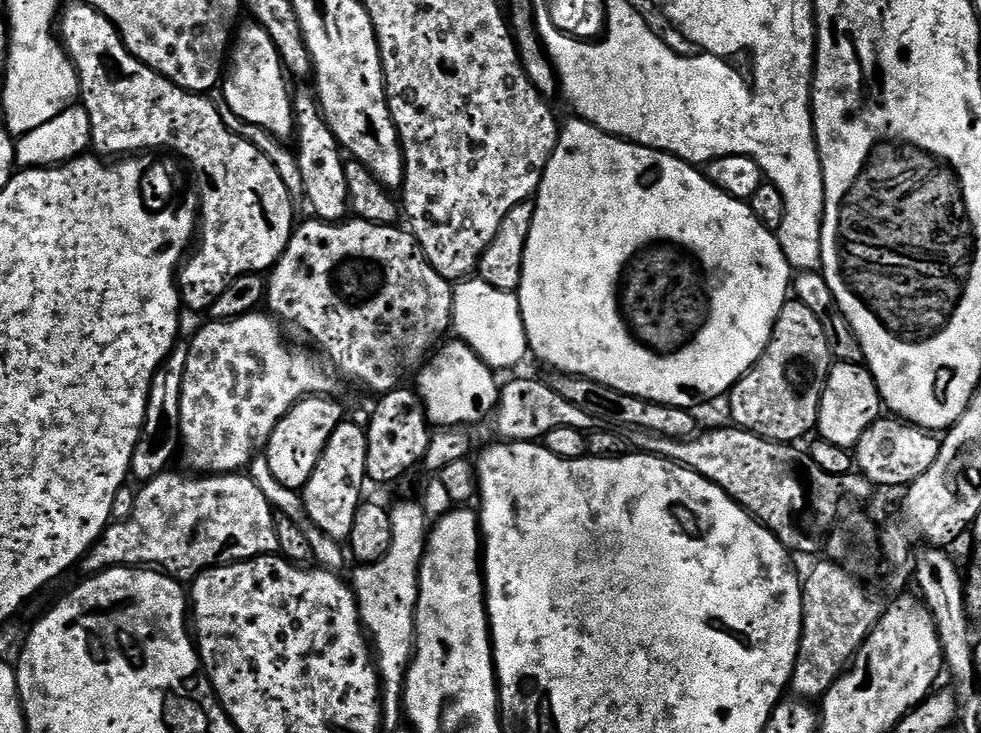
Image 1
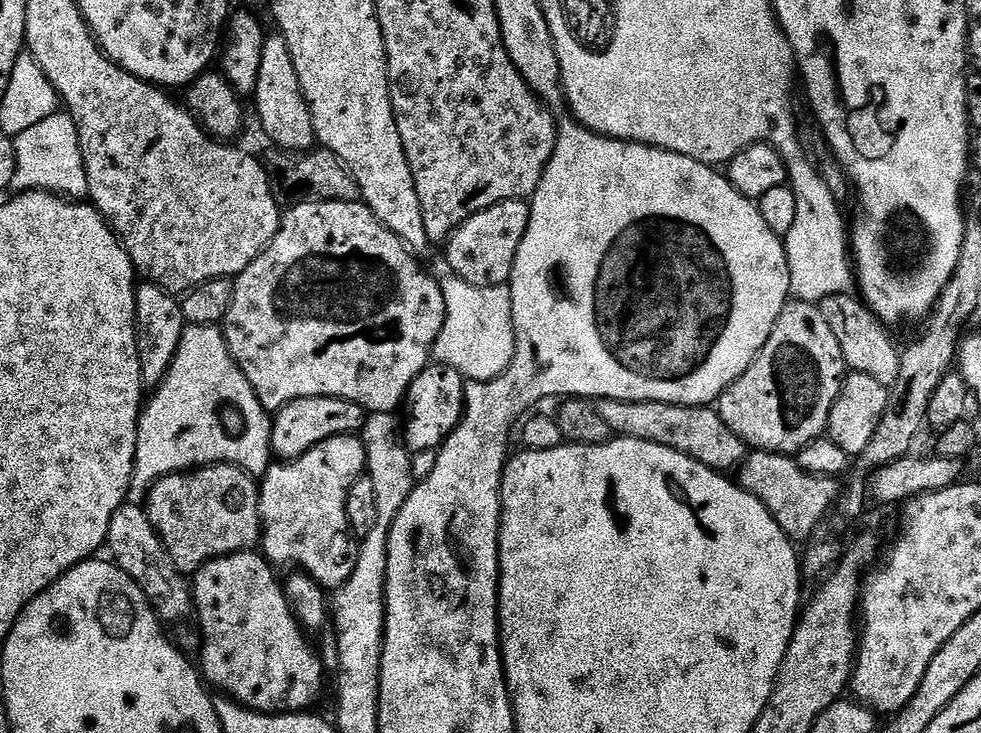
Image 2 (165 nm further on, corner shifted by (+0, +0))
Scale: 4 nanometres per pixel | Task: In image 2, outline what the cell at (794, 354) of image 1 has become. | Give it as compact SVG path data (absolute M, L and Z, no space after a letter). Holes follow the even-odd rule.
M793 299L785 304L766 346L762 346L754 362L750 362L748 369L720 395L718 411L726 426L730 426L730 430L734 430L749 449L799 454L810 442L825 435L830 410L844 385L845 375L842 346L838 346L838 338L834 338L830 322L822 318L815 303Z

